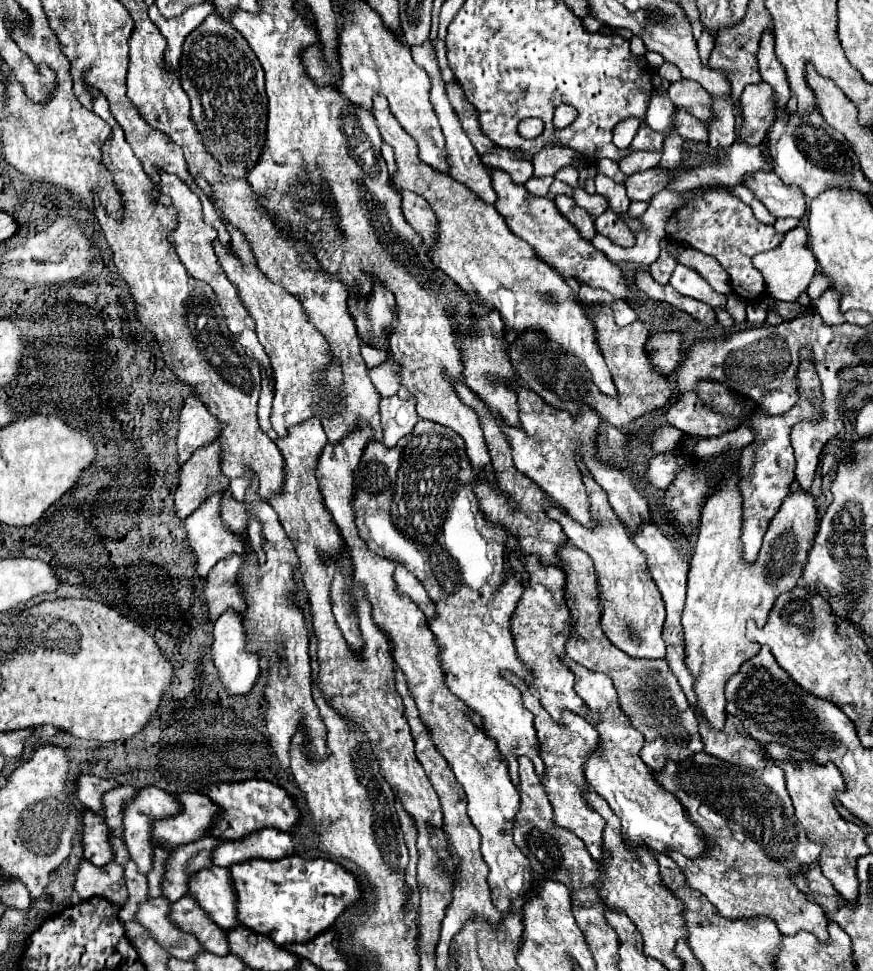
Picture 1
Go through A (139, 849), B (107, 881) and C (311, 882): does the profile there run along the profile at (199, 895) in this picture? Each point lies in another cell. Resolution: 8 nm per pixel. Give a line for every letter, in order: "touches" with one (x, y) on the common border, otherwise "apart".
A: apart
B: apart
C: touches (234, 894)

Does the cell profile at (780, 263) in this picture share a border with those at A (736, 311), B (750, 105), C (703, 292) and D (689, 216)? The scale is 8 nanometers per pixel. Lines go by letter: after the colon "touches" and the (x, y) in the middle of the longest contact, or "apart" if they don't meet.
A: apart
B: apart
C: apart
D: touches (760, 273)

